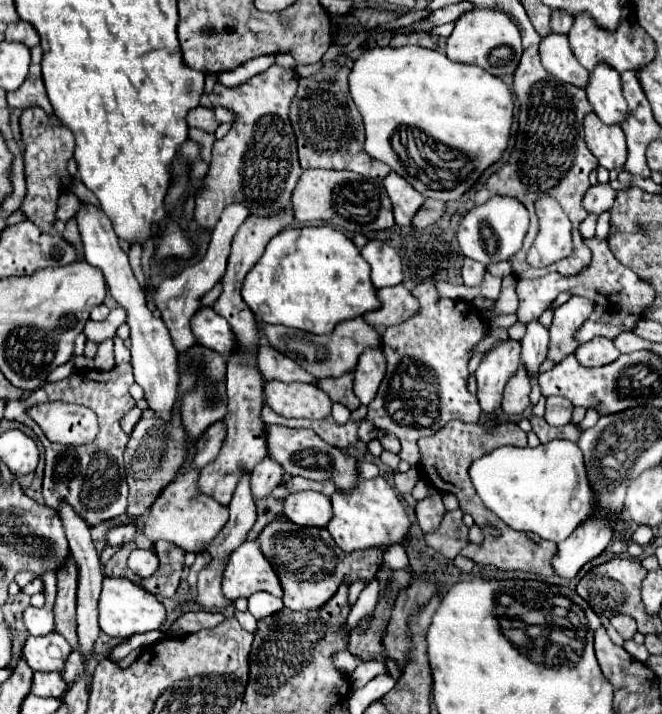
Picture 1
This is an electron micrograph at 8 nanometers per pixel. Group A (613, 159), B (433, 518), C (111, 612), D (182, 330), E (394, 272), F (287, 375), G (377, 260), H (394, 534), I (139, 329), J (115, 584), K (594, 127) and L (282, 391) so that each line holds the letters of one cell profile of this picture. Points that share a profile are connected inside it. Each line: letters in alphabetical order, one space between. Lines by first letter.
A K
B
C J
D
E G
F
H
I
L

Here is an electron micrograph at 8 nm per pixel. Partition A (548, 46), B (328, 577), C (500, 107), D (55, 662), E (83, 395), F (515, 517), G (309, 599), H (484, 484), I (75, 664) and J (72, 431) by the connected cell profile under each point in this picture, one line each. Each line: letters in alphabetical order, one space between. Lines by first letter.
A
B G
C
D
E
F H
I
J

